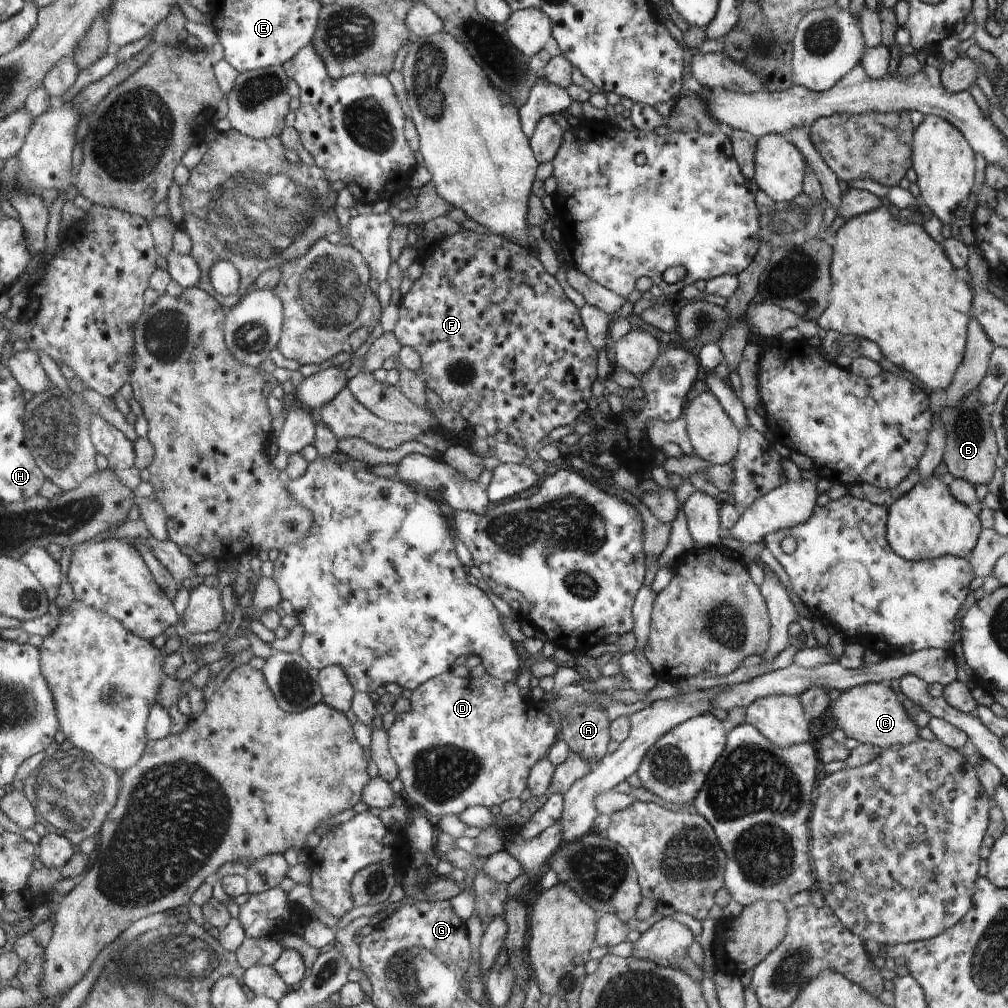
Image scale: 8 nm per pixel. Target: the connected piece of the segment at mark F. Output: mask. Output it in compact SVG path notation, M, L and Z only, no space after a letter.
M469 229L460 230L458 234L445 235L442 240L432 242L426 252L417 259L422 264L422 274L415 280L410 290L398 304L398 320L393 333L401 346L412 346L421 358L422 375L426 386L429 386L448 404L454 412L462 414L466 422L479 426L485 436L492 436L497 441L509 442L527 448L538 444L544 438L544 430L554 430L566 424L572 424L578 414L588 408L592 398L592 382L596 380L596 350L586 340L586 331L580 320L580 311L562 292L558 282L542 266L542 263L524 246L513 243L500 235L481 234Z

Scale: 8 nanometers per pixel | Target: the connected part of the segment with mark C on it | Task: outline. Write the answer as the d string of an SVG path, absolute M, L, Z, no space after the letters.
M866 683L842 691L836 700L831 700L830 709L837 728L844 730L848 738L860 744L870 744L885 749L892 745L907 745L919 739L918 726L910 718L905 707L889 683Z

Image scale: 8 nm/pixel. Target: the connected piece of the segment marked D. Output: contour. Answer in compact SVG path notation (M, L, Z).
M452 669L426 681L420 688L407 693L411 710L395 717L388 730L388 746L399 768L403 797L407 804L418 804L434 818L458 816L470 806L501 805L510 799L520 798L526 788L528 772L542 758L556 740L556 726L546 713L528 710L522 702L517 683L502 682L492 674L478 678L458 677Z

